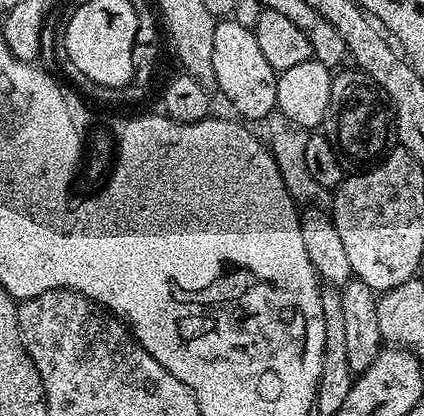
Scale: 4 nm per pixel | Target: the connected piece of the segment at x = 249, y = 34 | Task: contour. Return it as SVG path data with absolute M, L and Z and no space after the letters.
M231 19L221 20L214 31L214 75L216 89L230 99L233 110L241 113L245 122L260 121L276 109L277 74L258 48L255 32Z

